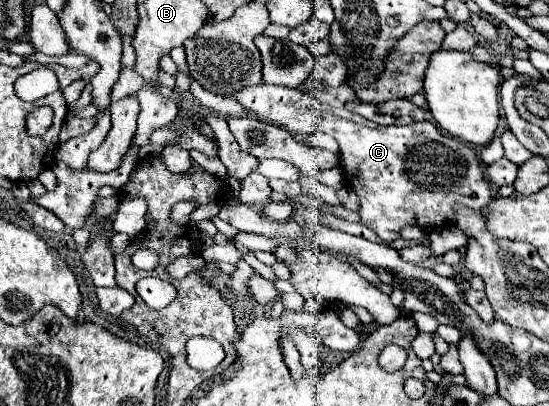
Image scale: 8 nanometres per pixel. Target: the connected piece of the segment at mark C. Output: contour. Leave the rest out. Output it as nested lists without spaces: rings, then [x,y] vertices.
[[[252,85],[244,87],[230,95],[236,99],[244,109],[258,115],[262,121],[270,121],[276,125],[286,127],[292,133],[304,133],[308,135],[312,131],[324,131],[340,143],[340,157],[342,157],[342,169],[346,171],[348,187],[356,191],[360,197],[360,221],[370,227],[382,241],[390,243],[394,239],[400,239],[400,227],[404,225],[418,225],[418,227],[444,227],[446,223],[454,221],[454,205],[462,203],[478,213],[482,213],[484,205],[494,199],[494,191],[488,185],[488,179],[484,175],[484,167],[480,165],[476,153],[472,147],[464,145],[462,141],[456,141],[456,137],[448,137],[442,131],[438,131],[430,121],[422,123],[410,123],[410,125],[378,125],[372,123],[356,113],[350,113],[346,109],[332,109],[320,105],[310,95],[290,89],[290,87],[276,87],[276,85]]]

